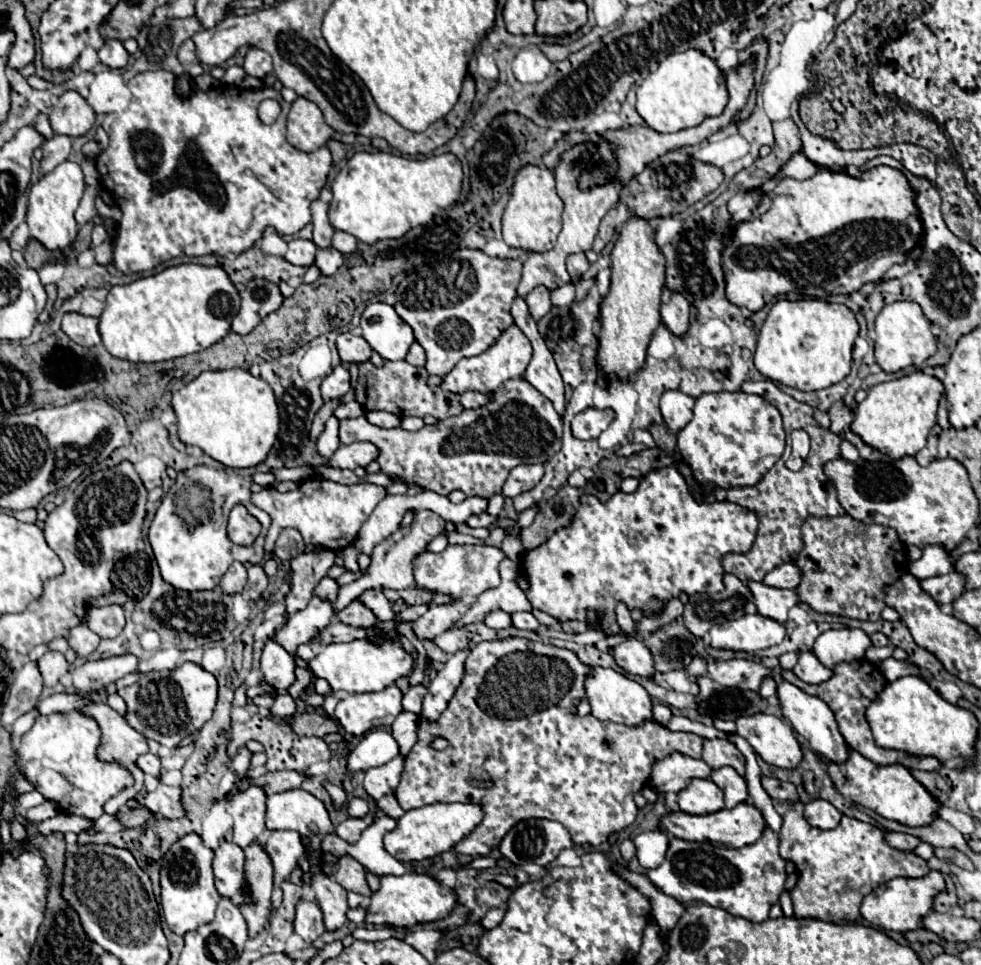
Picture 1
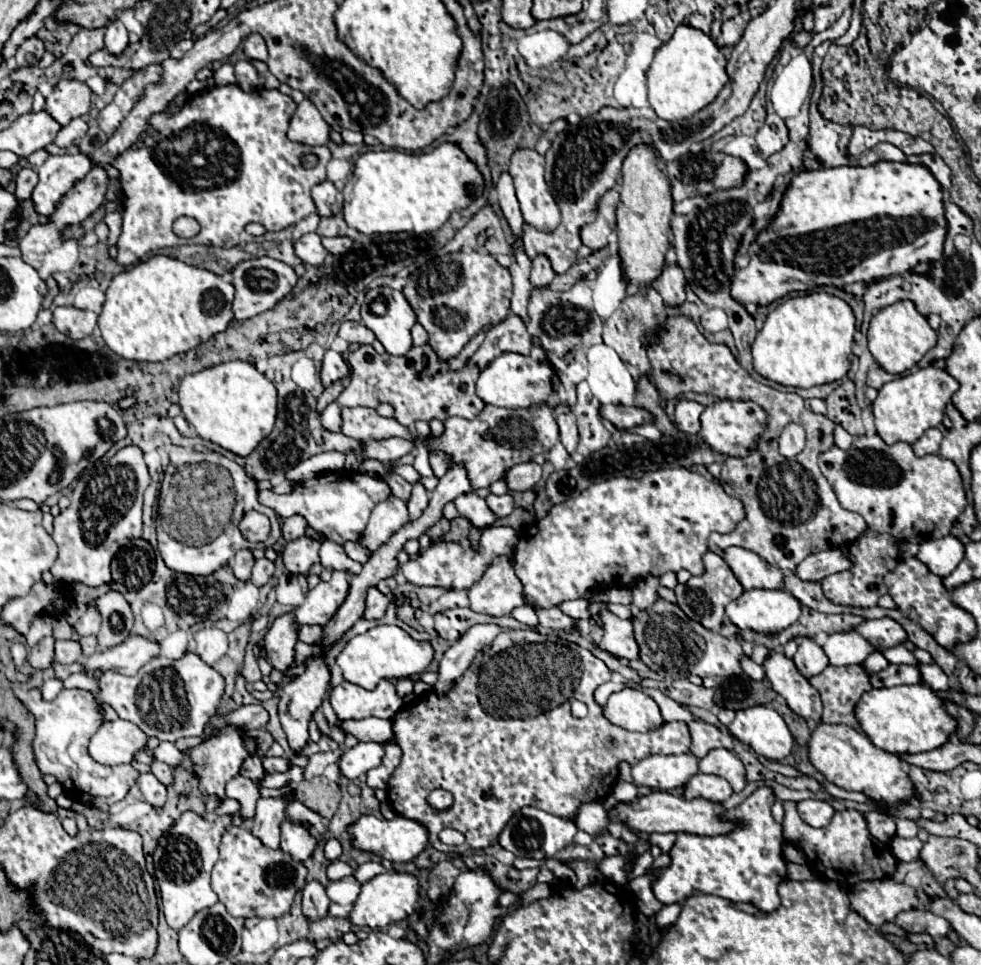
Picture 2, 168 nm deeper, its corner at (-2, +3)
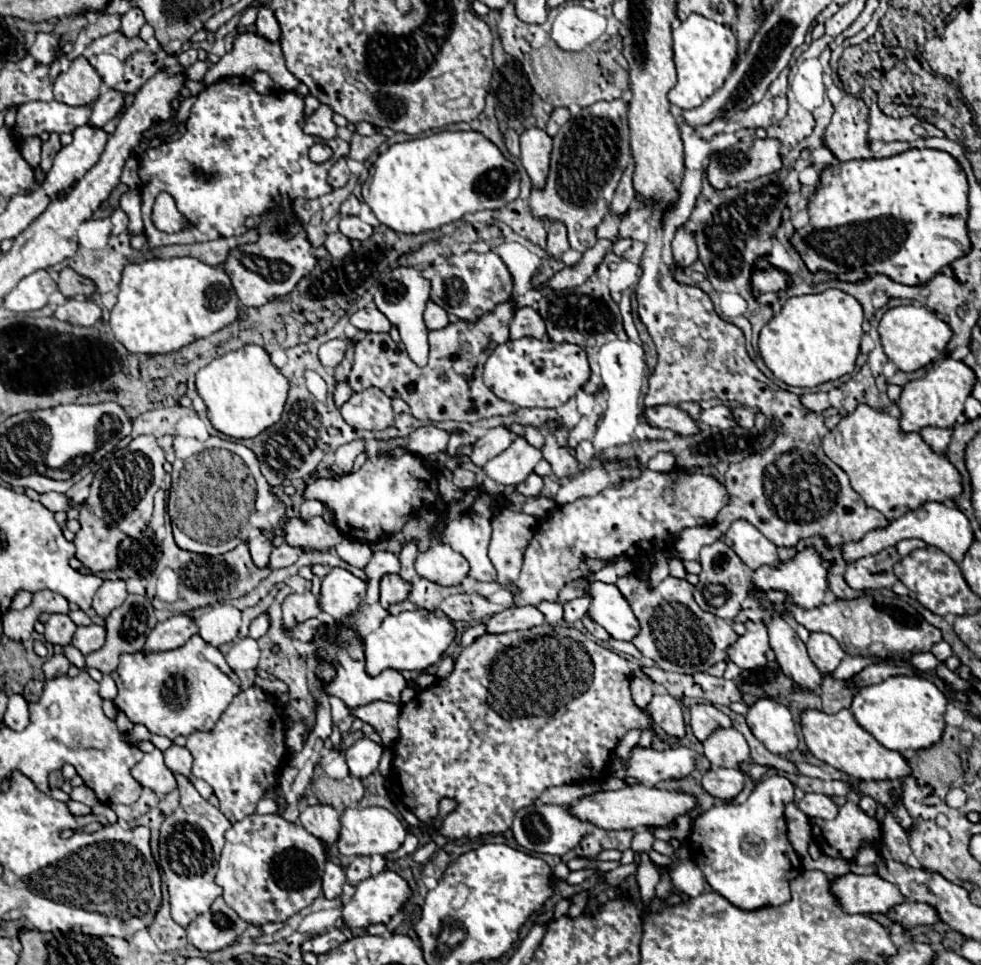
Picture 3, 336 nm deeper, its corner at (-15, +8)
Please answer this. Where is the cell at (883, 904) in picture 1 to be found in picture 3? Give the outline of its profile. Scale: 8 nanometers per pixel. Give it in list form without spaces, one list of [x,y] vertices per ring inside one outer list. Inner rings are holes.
[[[853,875],[835,877],[831,889],[837,901],[847,913],[887,913],[891,907],[905,903],[899,887],[875,875]]]

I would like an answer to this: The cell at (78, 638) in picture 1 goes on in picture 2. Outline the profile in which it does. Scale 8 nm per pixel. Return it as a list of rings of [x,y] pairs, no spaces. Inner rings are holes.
[[[88,602],[84,616],[74,624],[74,628],[78,630],[80,636],[86,636],[86,634],[98,634],[100,624],[102,624],[102,618],[100,618],[94,602]]]

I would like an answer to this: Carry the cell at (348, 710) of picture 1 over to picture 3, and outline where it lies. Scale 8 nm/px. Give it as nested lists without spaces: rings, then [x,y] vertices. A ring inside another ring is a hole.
[[[321,625],[319,633],[315,635],[315,645],[317,645],[317,655],[321,655],[325,661],[331,661],[337,669],[337,677],[333,683],[325,685],[327,693],[333,697],[339,697],[349,709],[369,705],[373,701],[387,701],[401,705],[401,691],[407,687],[403,675],[395,669],[385,669],[379,677],[367,677],[363,669],[363,643],[357,639],[355,633],[339,631],[337,625]]]

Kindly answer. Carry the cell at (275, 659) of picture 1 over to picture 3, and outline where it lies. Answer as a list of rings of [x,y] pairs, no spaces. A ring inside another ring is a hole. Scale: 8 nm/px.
[[[289,595],[283,601],[283,625],[285,629],[293,629],[295,625],[319,615],[317,613],[317,597],[315,595]]]

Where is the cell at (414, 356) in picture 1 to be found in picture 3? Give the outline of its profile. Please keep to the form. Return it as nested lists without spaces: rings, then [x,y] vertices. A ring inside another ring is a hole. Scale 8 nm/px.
[[[429,301],[427,309],[425,309],[425,325],[427,325],[429,331],[445,329],[449,325],[449,317],[447,317],[447,313],[443,309],[439,309],[439,305]]]

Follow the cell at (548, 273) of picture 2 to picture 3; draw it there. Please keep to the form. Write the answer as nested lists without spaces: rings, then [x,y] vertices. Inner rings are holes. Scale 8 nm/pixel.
[[[547,225],[547,247],[545,251],[553,257],[553,259],[561,259],[561,255],[569,249],[569,241],[567,241],[567,231],[565,231],[565,225]]]

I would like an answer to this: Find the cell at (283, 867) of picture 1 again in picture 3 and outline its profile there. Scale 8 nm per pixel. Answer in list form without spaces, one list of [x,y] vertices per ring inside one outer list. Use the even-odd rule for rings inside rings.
[[[305,805],[305,809],[299,815],[299,821],[311,835],[321,839],[325,845],[333,845],[339,839],[341,823],[337,811],[331,809],[329,805],[315,805],[315,807]]]

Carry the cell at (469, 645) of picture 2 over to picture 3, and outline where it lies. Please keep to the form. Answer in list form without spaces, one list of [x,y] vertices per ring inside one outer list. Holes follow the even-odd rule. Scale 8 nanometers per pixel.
[[[527,605],[527,607],[511,607],[501,613],[495,613],[485,621],[485,627],[487,627],[487,633],[499,635],[507,631],[517,631],[517,629],[531,629],[535,625],[541,625],[543,621],[545,619],[537,611],[537,607]]]

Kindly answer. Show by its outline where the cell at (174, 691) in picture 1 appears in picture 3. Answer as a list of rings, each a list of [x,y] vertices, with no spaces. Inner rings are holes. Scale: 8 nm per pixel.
[[[193,635],[183,647],[163,651],[163,653],[133,653],[133,655],[123,655],[119,659],[117,667],[117,697],[113,699],[113,705],[121,711],[127,713],[131,723],[143,723],[151,733],[165,735],[171,741],[177,739],[179,735],[191,735],[195,731],[211,731],[215,723],[219,721],[221,713],[229,707],[231,699],[241,691],[239,689],[239,679],[227,665],[225,657],[221,655],[219,649],[207,645],[199,635]]]

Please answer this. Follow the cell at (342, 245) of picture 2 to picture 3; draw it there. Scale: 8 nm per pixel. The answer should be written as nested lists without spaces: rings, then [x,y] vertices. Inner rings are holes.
[[[341,217],[341,221],[339,221],[339,231],[341,231],[347,239],[365,241],[365,239],[371,237],[373,227],[367,225],[365,221],[361,221],[359,217]]]

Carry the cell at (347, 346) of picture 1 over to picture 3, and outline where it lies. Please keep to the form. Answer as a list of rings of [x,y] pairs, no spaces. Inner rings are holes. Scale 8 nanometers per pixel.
[[[369,305],[367,309],[353,313],[351,323],[357,329],[367,331],[367,333],[389,333],[389,329],[391,329],[391,323],[387,321],[387,317],[375,305]]]

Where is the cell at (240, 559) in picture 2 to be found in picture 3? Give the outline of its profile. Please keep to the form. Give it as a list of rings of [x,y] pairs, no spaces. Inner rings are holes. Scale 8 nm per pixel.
[[[259,535],[259,537],[249,541],[249,553],[251,553],[251,559],[257,567],[267,567],[269,565],[271,549],[273,549],[273,545],[265,535]]]

